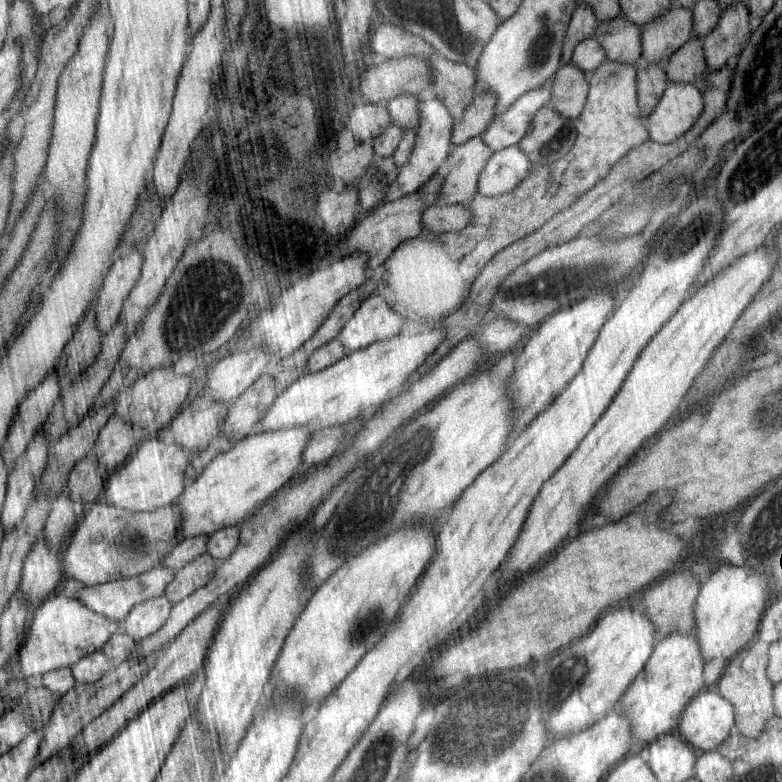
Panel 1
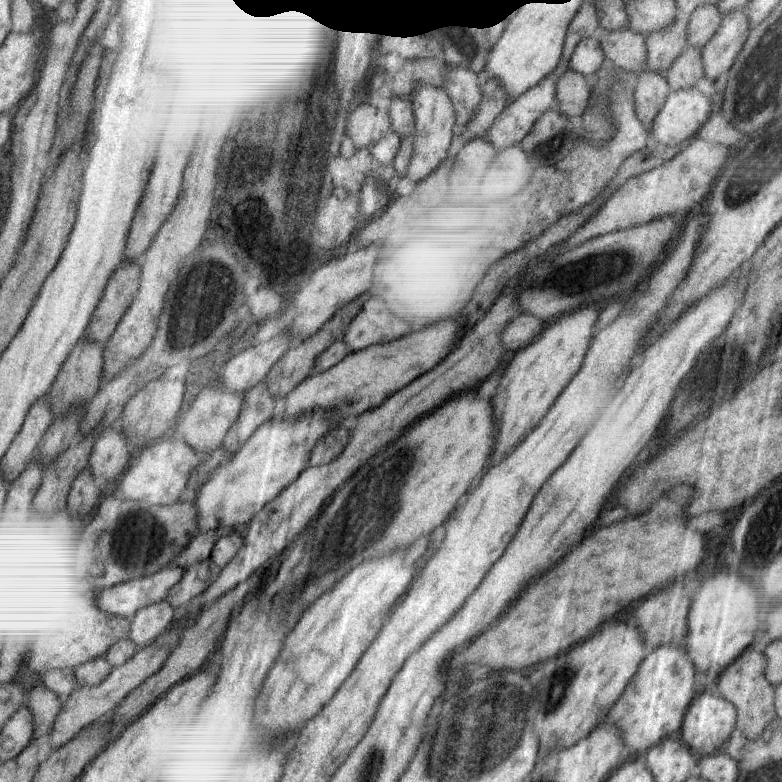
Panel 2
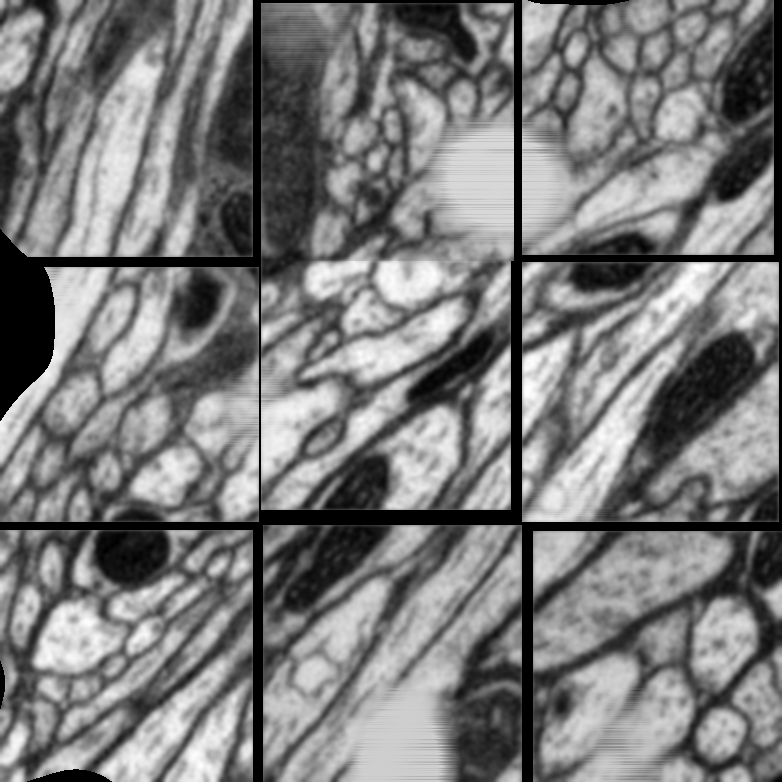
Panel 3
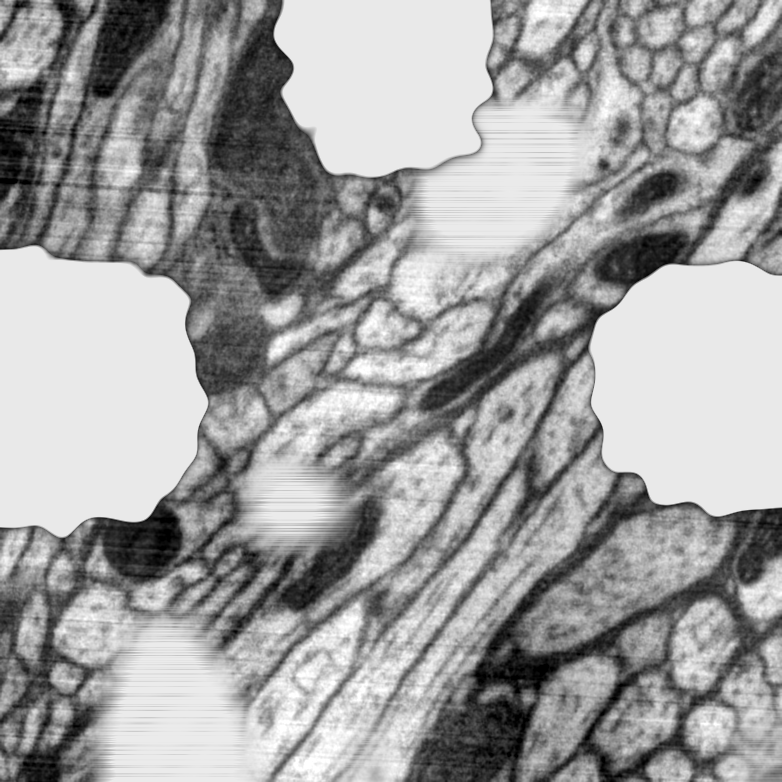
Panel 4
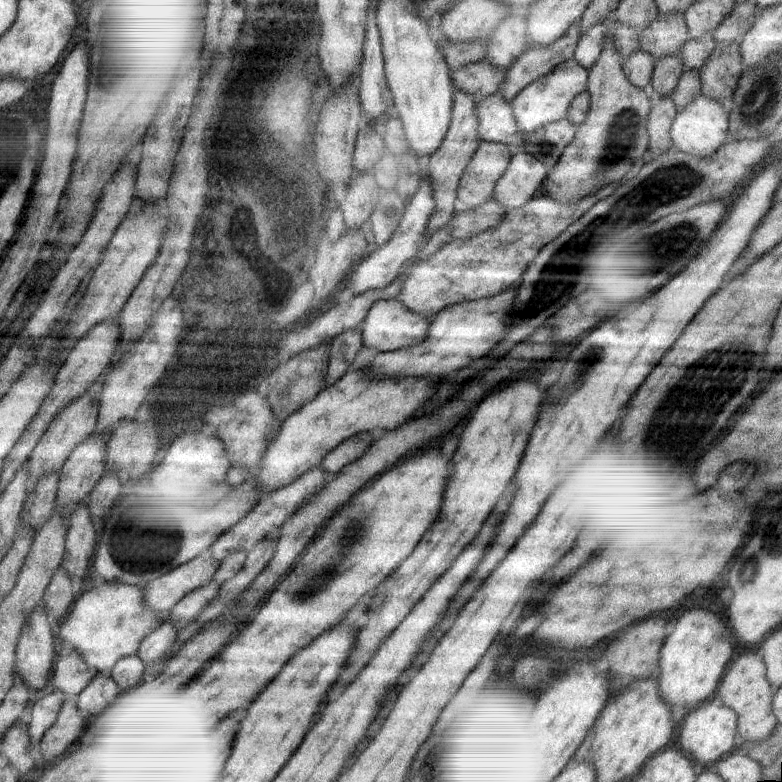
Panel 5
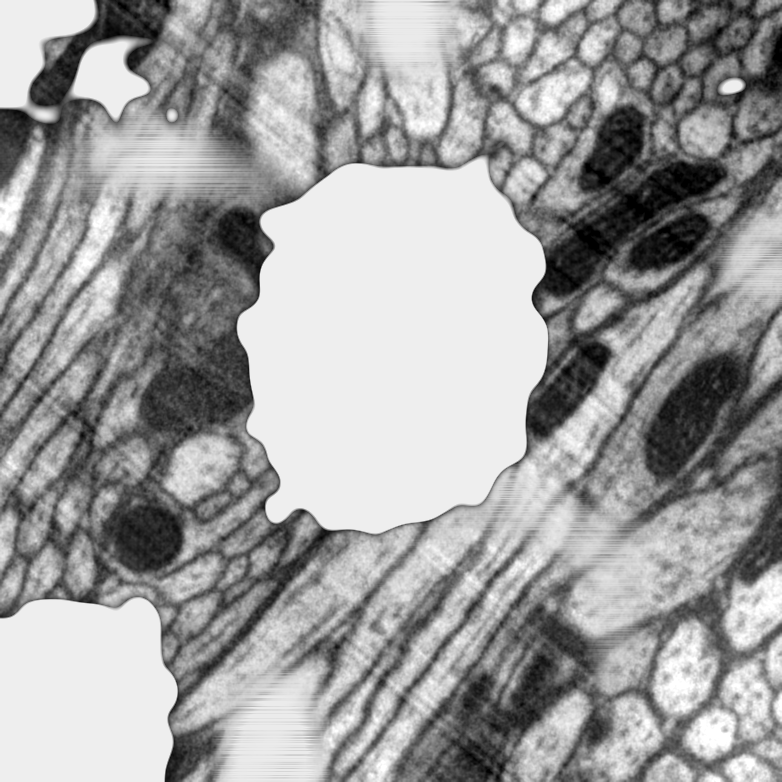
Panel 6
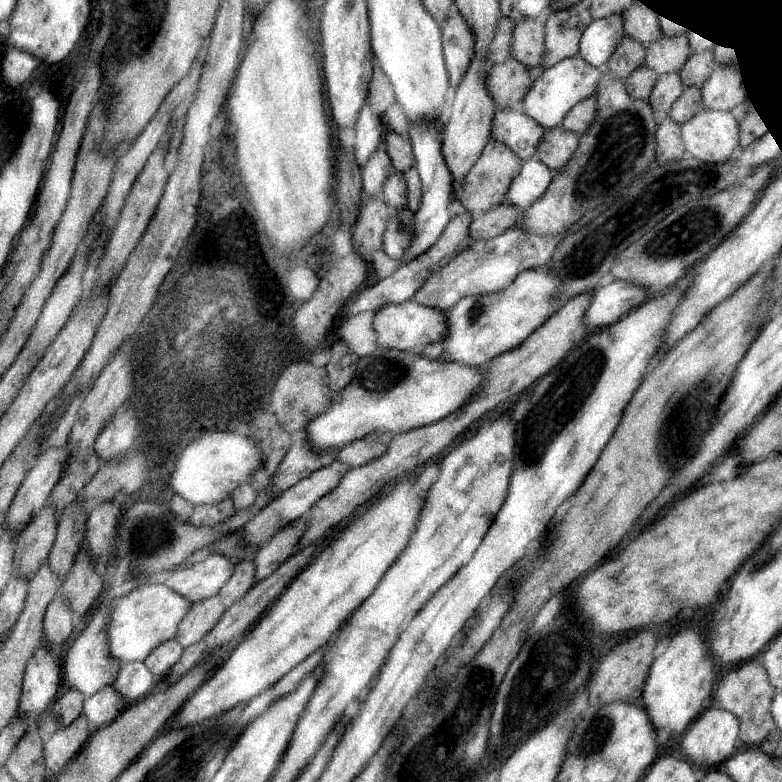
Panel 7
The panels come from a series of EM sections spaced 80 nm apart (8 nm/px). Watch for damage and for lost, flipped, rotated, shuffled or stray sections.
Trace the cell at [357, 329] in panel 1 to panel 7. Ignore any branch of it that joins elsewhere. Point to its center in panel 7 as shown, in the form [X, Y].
[406, 326]

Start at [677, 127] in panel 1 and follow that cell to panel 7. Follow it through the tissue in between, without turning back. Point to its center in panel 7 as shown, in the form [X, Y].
[711, 137]

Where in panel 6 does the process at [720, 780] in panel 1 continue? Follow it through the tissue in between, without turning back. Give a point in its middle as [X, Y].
[755, 778]

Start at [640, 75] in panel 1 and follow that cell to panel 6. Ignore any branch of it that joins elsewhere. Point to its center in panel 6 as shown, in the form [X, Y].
[666, 144]

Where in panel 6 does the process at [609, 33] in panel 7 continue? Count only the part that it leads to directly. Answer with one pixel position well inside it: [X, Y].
[598, 43]

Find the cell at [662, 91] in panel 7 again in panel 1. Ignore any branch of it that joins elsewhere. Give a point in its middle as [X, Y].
[662, 39]

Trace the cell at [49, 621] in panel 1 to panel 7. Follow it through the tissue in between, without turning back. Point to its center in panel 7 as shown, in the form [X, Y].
[144, 619]

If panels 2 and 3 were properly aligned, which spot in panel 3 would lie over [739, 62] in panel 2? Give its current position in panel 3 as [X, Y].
[730, 56]

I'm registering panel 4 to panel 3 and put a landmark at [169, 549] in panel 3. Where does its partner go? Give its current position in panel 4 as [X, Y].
[177, 541]

